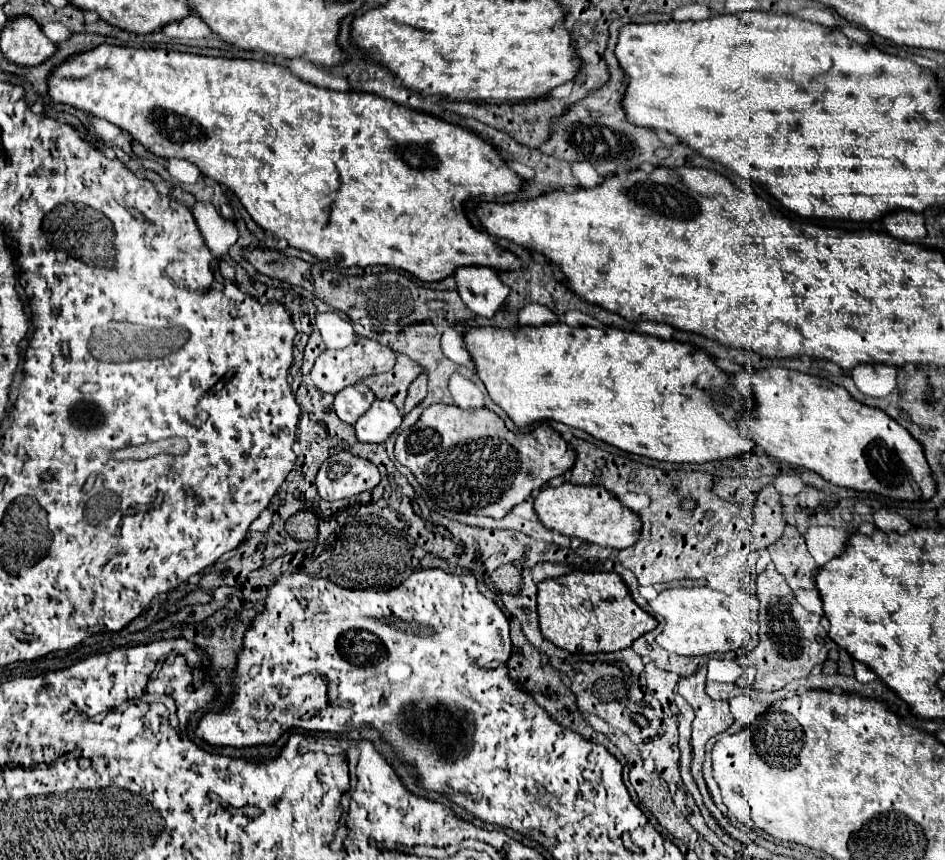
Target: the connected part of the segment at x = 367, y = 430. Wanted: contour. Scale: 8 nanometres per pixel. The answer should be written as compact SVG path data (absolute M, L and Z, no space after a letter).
M375 399L373 407L355 423L361 443L385 443L385 439L401 425L401 415L391 401Z

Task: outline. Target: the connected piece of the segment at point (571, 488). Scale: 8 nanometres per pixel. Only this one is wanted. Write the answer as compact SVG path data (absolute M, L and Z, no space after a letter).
M563 483L559 487L543 487L535 499L535 511L547 529L567 537L577 537L585 543L611 549L625 549L633 545L639 539L641 531L639 515L623 507L603 487L571 485L571 483Z

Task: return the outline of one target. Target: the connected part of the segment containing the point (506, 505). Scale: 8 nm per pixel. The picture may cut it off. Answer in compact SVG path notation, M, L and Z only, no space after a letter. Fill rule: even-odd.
M431 405L413 427L399 433L395 459L415 475L439 507L501 519L533 489L569 471L575 451L547 423L531 433L511 433L489 409L465 411L455 405Z

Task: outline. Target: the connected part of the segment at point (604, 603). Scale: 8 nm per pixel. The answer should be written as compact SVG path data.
M573 571L559 579L547 579L539 583L537 611L543 637L569 653L611 653L627 649L641 635L657 627L655 617L631 599L627 585L615 573Z

